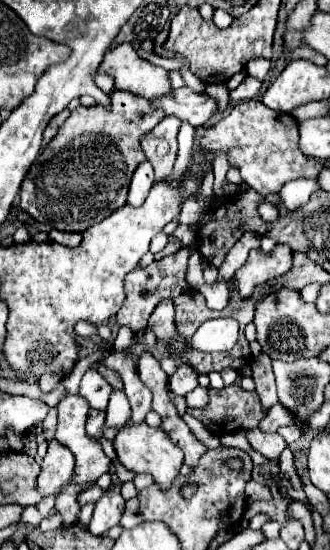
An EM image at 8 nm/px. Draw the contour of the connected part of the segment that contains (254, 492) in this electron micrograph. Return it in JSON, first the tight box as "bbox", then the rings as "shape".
{"bbox":[245,480,271,500],"shape":[[[249,480],[249,484],[245,486],[245,494],[247,494],[249,500],[269,500],[271,498],[269,486],[253,482],[253,480]]]}

